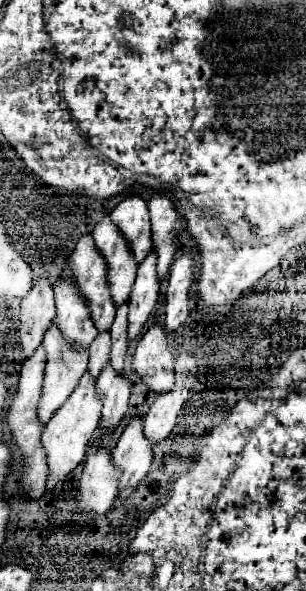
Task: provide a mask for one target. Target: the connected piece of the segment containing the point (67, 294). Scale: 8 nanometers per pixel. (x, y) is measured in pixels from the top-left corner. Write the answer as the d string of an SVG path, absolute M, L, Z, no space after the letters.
M65 279L57 281L53 289L57 301L57 315L53 321L57 329L61 331L65 341L81 349L87 349L91 341L97 337L97 329L89 319L89 309L85 305L85 299L77 291L77 287Z

